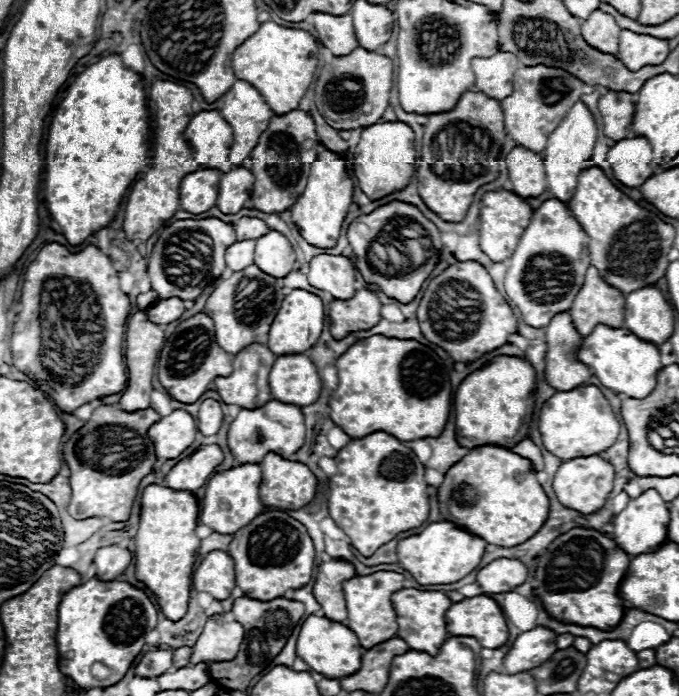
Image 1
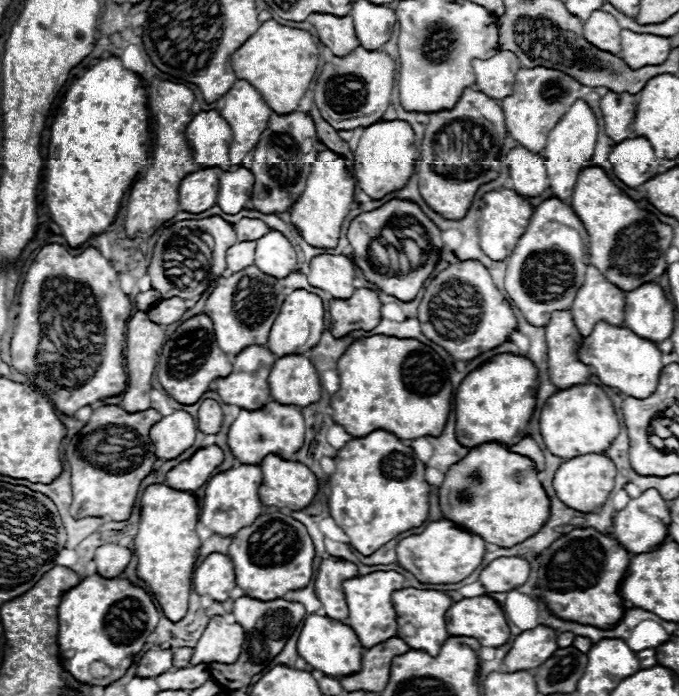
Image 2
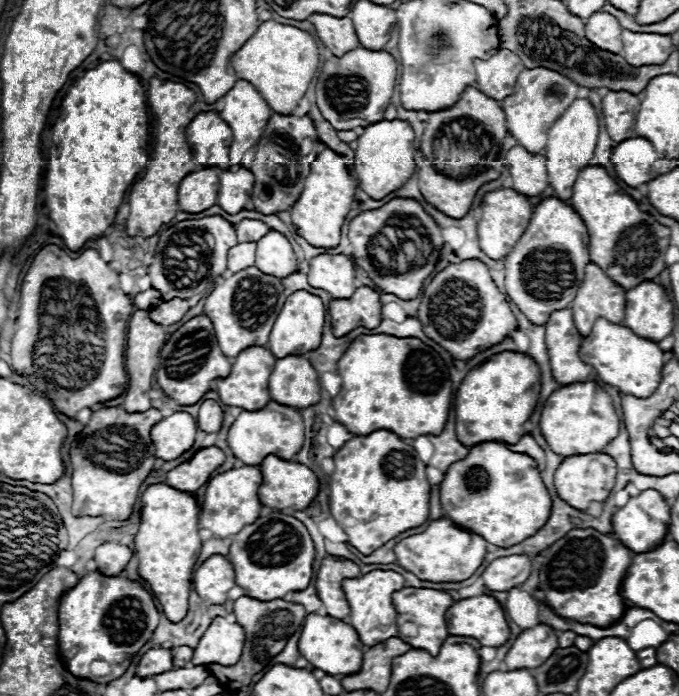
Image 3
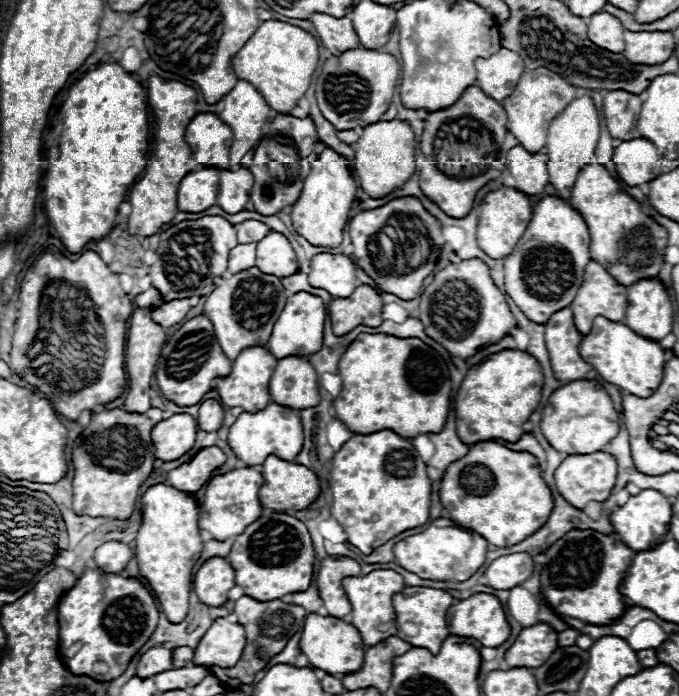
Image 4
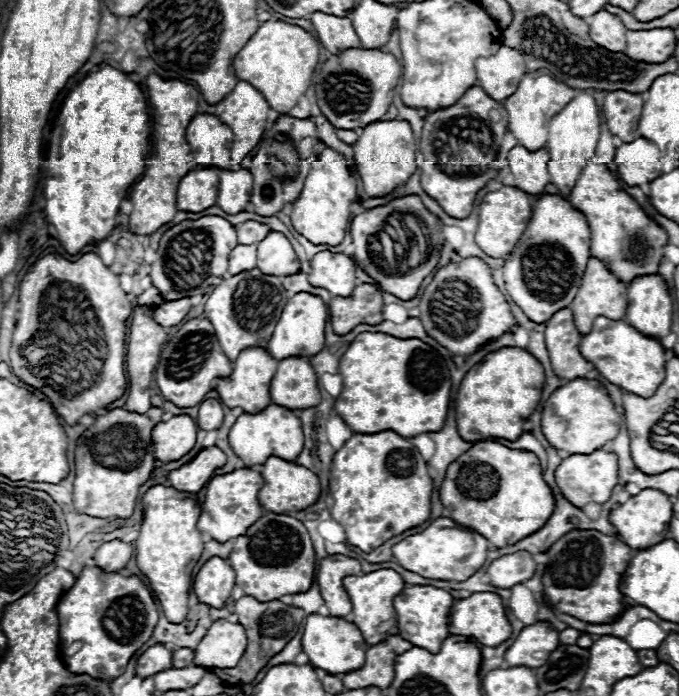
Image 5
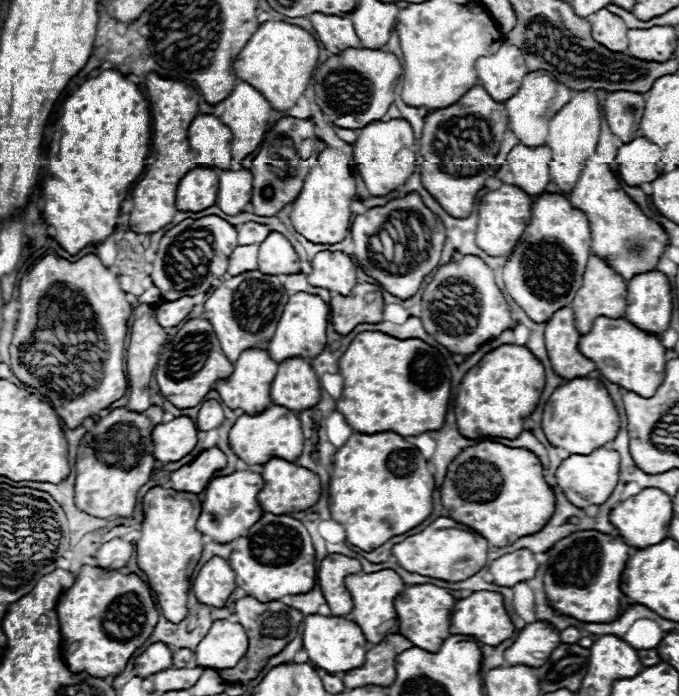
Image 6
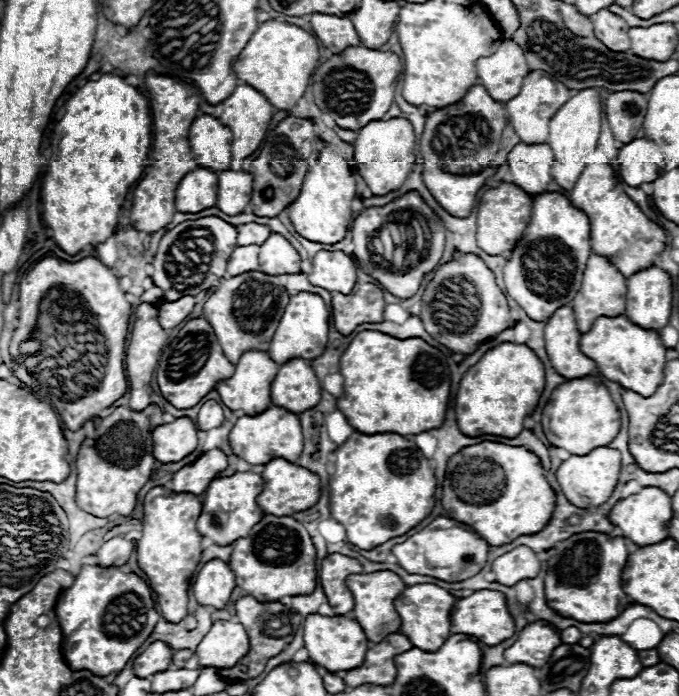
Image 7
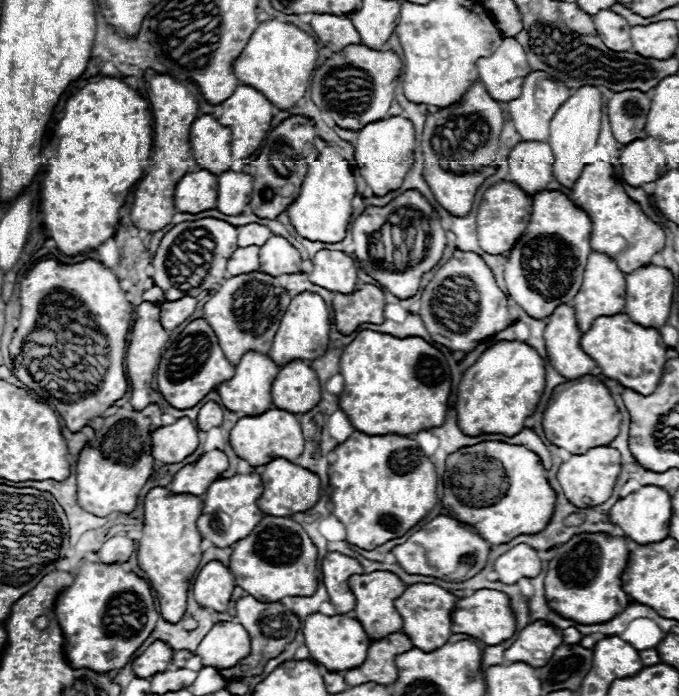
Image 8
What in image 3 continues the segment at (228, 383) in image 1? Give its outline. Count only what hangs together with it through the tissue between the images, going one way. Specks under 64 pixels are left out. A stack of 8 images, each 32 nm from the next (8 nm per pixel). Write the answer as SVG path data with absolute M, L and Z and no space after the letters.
M250 346L246 350L242 350L232 364L232 372L226 378L216 378L214 380L214 390L220 394L220 400L226 406L240 406L248 412L254 410L262 410L268 402L270 402L270 392L268 392L268 378L274 370L274 362L276 356L272 356L272 352L268 348L262 346Z

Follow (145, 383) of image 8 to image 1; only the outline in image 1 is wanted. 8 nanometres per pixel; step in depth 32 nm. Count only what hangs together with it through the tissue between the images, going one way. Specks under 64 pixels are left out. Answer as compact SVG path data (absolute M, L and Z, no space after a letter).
M136 312L128 318L126 326L126 368L128 368L128 382L126 390L122 392L120 402L116 404L118 408L126 412L136 412L136 410L146 410L150 408L150 392L152 392L152 376L154 376L154 366L158 362L158 354L166 342L164 330L158 324L152 324L144 312Z

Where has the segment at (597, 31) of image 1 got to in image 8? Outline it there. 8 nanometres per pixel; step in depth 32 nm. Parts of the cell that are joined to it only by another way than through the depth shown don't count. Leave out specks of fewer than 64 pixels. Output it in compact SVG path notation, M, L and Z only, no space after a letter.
M600 10L592 16L596 24L596 34L610 46L610 50L632 50L632 38L630 38L630 24L624 16L612 12L612 10Z

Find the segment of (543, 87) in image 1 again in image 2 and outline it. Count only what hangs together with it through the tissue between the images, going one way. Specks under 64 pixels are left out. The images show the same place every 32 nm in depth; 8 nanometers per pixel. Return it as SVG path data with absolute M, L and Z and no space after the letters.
M544 66L536 68L522 68L516 74L514 92L506 96L500 106L506 114L506 130L508 134L526 150L540 154L546 148L548 132L554 128L554 122L566 114L566 110L582 96L586 96L592 88L582 86L580 82L574 82L568 74L562 74L560 70L550 70Z

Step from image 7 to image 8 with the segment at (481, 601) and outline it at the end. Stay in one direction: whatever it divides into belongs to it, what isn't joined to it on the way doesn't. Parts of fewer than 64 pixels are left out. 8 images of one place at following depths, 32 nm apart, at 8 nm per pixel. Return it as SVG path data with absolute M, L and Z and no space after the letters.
M488 588L476 590L472 596L460 598L452 610L452 632L474 636L488 646L496 646L508 640L516 632L516 616L510 608L510 598L504 592Z

